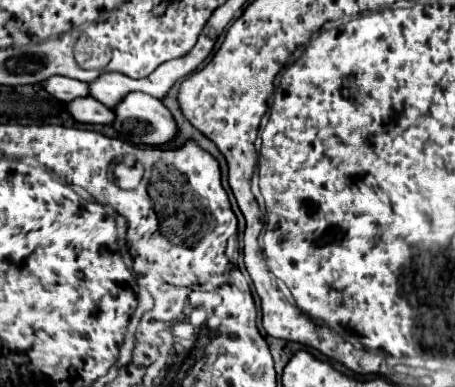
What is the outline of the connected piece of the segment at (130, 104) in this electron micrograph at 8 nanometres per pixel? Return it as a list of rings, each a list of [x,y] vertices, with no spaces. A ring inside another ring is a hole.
[[[128,93],[116,105],[114,129],[122,139],[136,145],[160,147],[176,139],[178,125],[168,107],[148,93]]]

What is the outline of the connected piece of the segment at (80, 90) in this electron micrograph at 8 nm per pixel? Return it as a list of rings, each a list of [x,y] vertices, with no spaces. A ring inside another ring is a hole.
[[[50,77],[44,83],[44,89],[48,93],[52,93],[56,99],[64,101],[64,103],[70,103],[78,97],[88,97],[90,95],[88,83],[78,81],[78,79],[68,79],[68,77]]]

